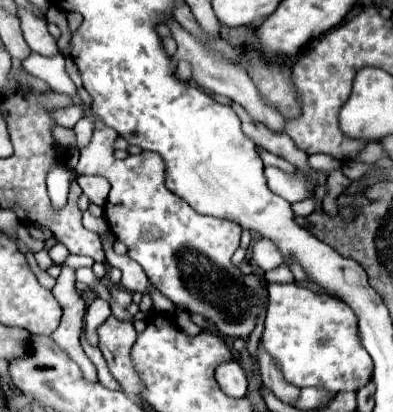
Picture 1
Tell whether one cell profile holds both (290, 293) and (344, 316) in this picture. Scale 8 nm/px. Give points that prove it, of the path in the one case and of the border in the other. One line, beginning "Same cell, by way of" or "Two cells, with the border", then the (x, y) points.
Same cell, by way of (313, 312)

